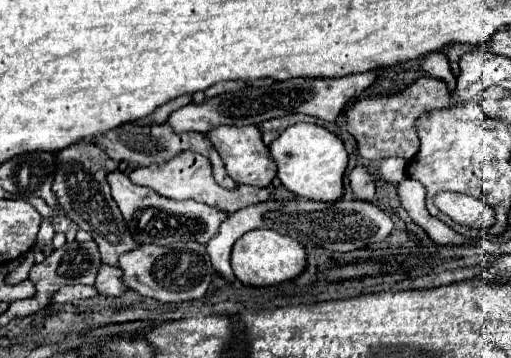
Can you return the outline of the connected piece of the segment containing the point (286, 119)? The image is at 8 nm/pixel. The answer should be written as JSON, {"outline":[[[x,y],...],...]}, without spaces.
{"outline":[[[294,114],[294,116],[282,116],[282,118],[274,118],[274,120],[266,120],[262,124],[258,124],[258,128],[262,130],[264,134],[264,144],[272,144],[288,126],[292,124],[298,124],[298,122],[310,122],[310,124],[318,124],[318,126],[324,126],[332,132],[338,134],[336,126],[332,122],[326,122],[326,120],[320,120],[316,116],[302,116],[302,114]]]}

